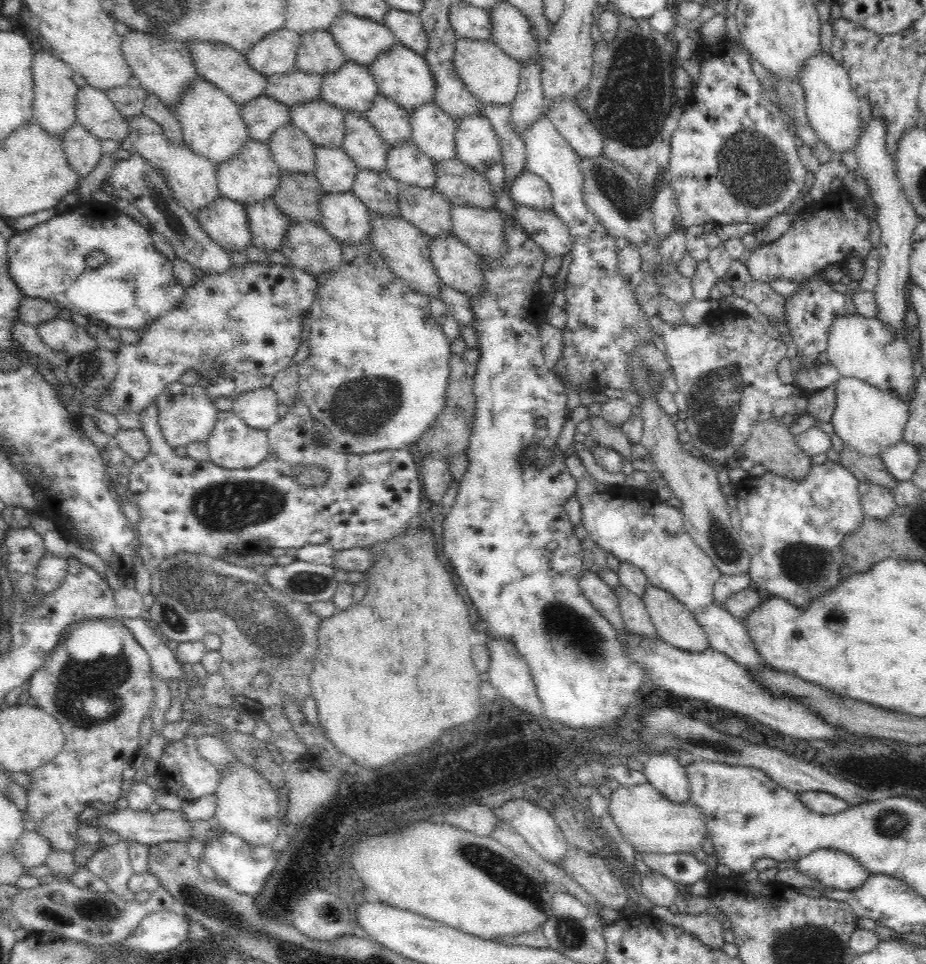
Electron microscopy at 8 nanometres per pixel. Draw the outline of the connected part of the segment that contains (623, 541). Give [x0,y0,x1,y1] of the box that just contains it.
[565,453,721,614]

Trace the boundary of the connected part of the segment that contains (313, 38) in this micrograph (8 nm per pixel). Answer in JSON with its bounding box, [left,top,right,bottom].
[296,32,346,76]

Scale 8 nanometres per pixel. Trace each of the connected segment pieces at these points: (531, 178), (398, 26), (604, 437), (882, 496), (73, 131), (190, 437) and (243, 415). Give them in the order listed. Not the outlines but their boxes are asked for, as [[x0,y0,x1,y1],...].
[[509,169,553,211],[384,9,428,58],[588,415,633,462],[859,483,896,522],[62,120,101,179],[155,380,217,447],[233,389,279,430]]

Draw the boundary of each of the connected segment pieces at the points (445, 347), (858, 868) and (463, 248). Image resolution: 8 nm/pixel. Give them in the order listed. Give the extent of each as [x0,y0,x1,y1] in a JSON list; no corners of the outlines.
[[298,242,451,455],[798,848,869,890],[429,235,485,302]]

